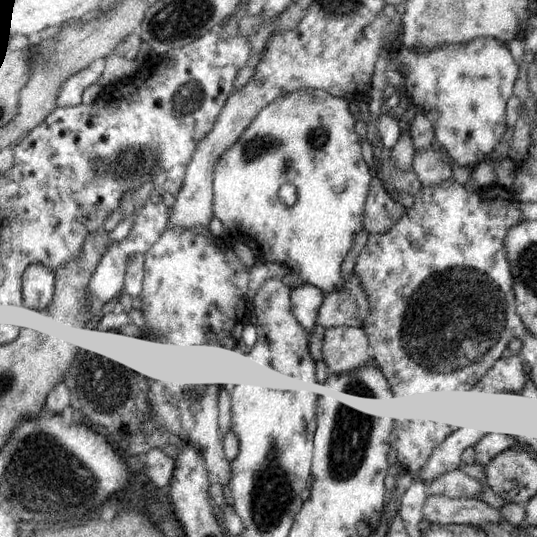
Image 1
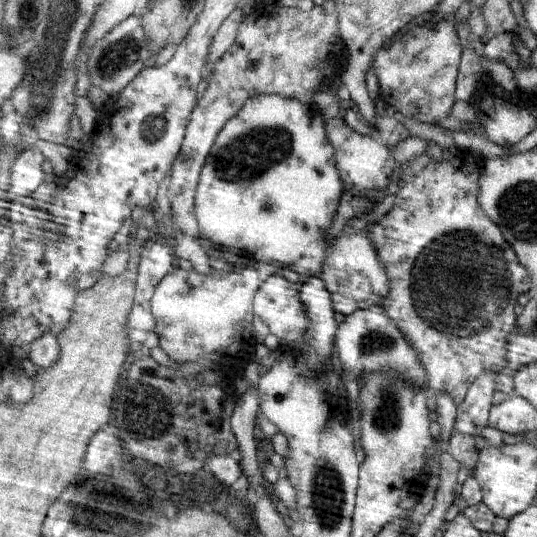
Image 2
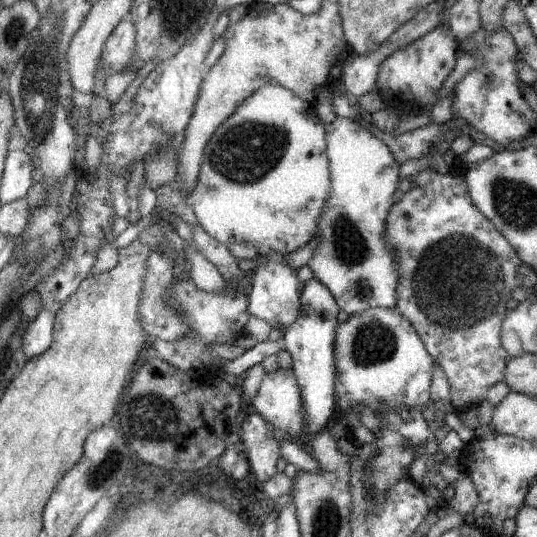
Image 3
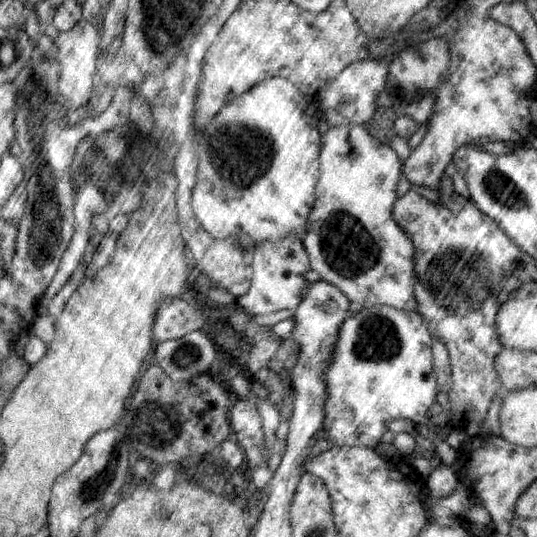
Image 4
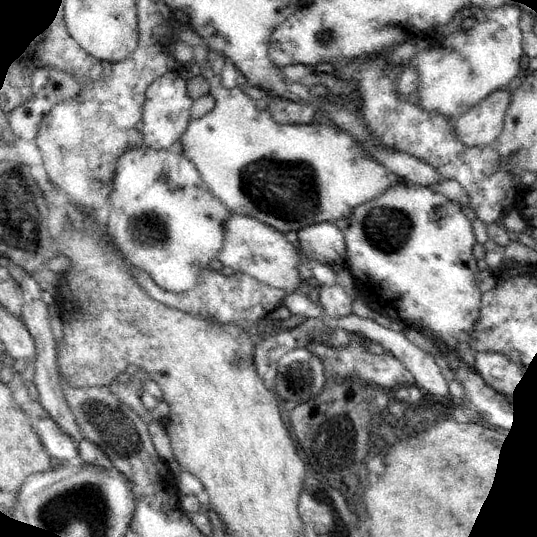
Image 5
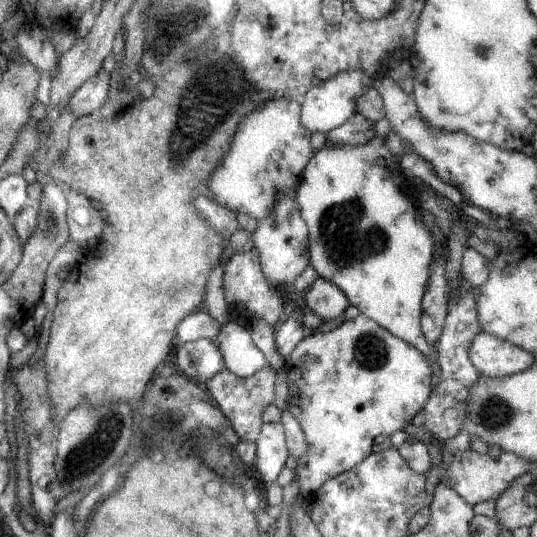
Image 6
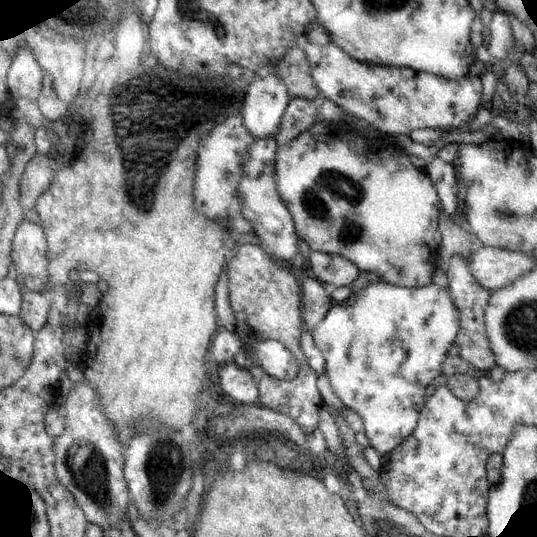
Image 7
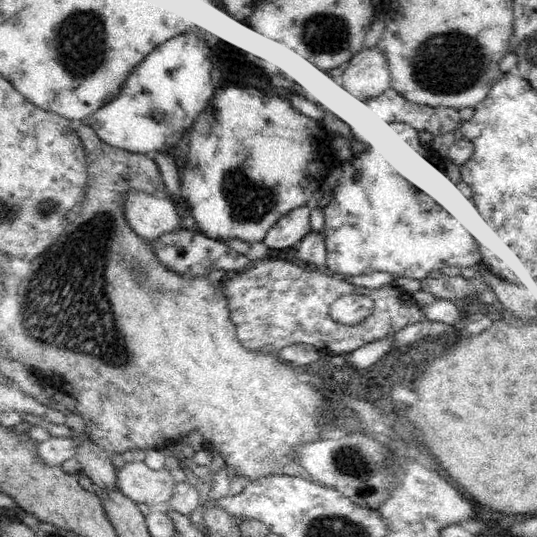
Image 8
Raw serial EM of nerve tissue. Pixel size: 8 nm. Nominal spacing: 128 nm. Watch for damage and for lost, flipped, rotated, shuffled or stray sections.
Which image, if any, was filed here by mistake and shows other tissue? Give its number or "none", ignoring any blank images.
none

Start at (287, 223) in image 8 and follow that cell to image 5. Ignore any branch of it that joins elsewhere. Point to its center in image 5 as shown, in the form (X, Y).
(323, 243)

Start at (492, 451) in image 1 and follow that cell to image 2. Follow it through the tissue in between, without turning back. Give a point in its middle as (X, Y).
(525, 348)

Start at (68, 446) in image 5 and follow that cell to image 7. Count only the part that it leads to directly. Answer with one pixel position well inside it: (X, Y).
(5, 297)

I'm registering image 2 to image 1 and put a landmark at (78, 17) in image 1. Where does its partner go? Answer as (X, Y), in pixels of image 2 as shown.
(22, 92)

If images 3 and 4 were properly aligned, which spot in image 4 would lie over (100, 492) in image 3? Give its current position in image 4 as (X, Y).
(101, 497)

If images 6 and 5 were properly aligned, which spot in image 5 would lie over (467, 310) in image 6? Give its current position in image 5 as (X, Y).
(416, 125)

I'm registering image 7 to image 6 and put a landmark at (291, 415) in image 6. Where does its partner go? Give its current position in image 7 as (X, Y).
(341, 398)

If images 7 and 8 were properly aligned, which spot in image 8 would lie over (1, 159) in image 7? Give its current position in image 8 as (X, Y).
(43, 456)

